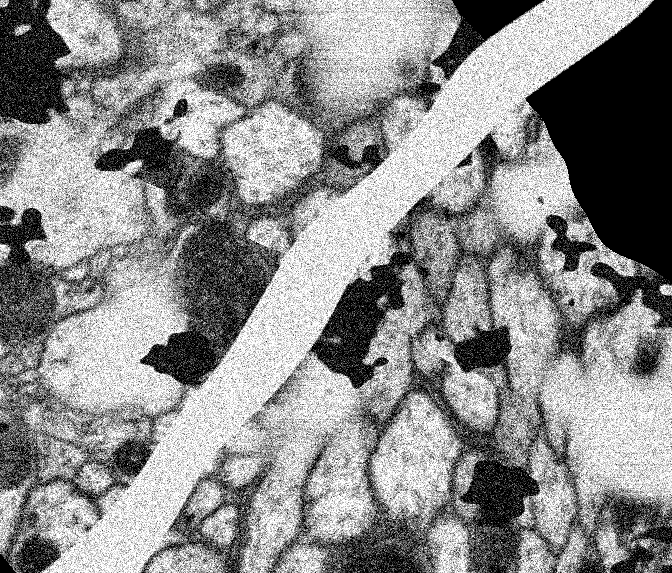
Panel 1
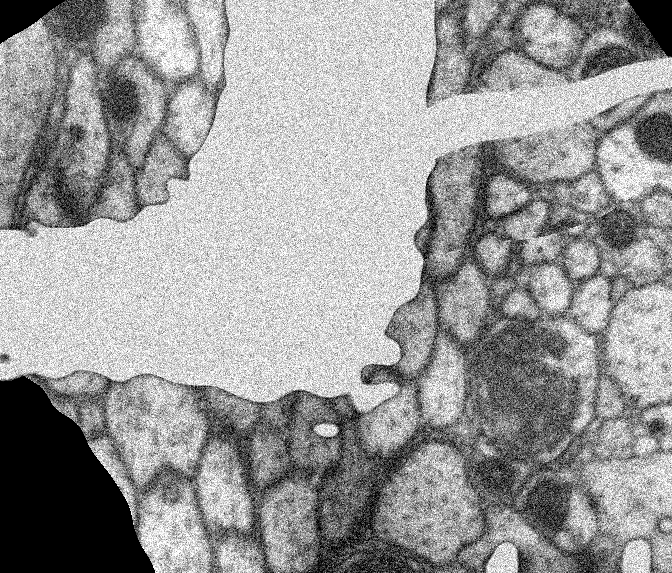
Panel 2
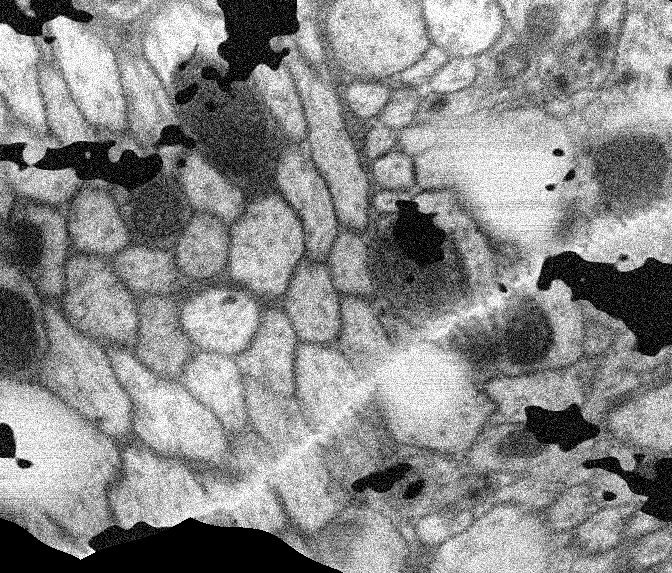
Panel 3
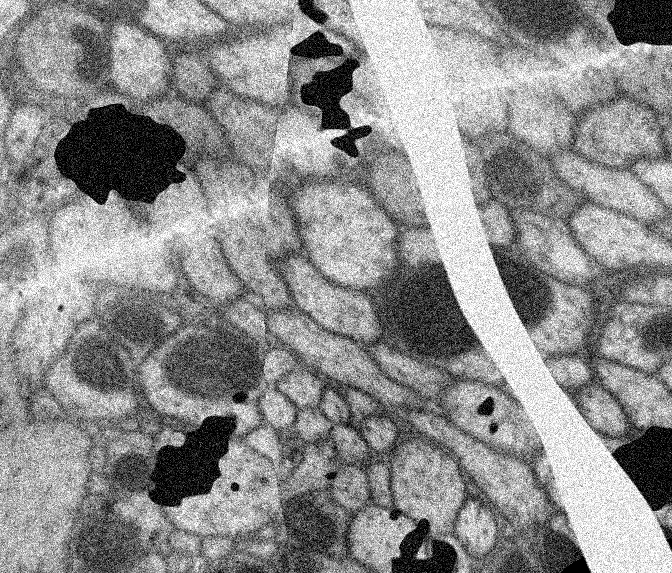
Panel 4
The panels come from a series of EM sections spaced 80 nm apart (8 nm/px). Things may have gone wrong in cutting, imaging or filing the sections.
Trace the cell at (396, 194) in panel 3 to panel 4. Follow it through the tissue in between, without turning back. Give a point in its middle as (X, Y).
(276, 364)

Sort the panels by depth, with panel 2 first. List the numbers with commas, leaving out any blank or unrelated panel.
2, 1, 3, 4

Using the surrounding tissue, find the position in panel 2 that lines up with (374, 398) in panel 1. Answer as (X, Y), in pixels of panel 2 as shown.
(423, 309)

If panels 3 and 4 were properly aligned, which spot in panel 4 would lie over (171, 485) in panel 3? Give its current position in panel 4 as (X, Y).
(264, 7)

